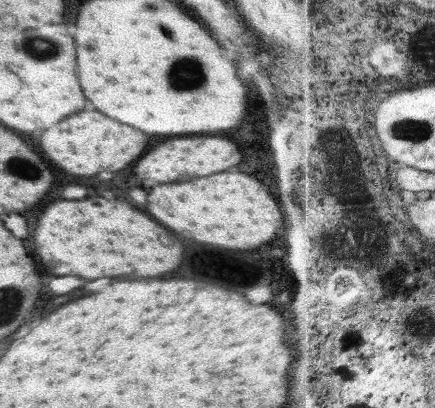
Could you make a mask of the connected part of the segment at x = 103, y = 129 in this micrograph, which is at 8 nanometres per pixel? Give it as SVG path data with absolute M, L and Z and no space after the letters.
M83 110L47 128L39 138L39 146L45 152L45 156L65 172L75 176L93 176L99 170L115 172L124 168L131 160L143 154L147 140L149 140L147 134L131 126L123 126L99 114L97 110L91 110L91 112Z

